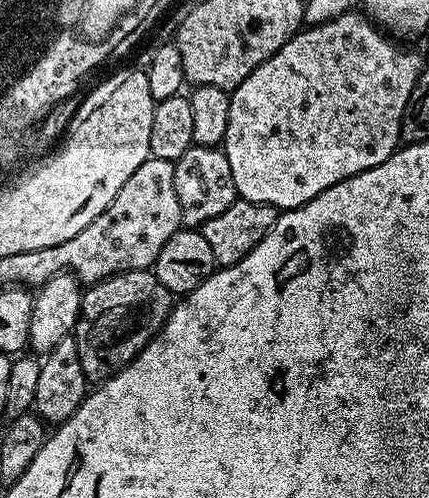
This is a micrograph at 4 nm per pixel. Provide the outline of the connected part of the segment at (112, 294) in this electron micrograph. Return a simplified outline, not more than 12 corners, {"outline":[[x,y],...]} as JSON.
{"outline":[[146,269],[87,286],[74,336],[89,382],[164,328],[173,293]]}

